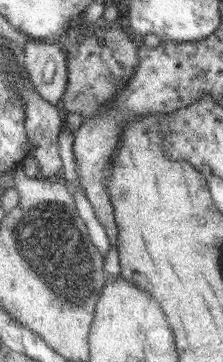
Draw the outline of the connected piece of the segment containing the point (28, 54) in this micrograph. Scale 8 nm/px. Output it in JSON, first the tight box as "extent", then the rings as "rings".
{"extent":[22,40,68,107],"rings":[[[28,40],[22,45],[23,69],[28,72],[29,81],[36,93],[52,106],[61,107],[68,83],[67,55],[60,41]]]}

